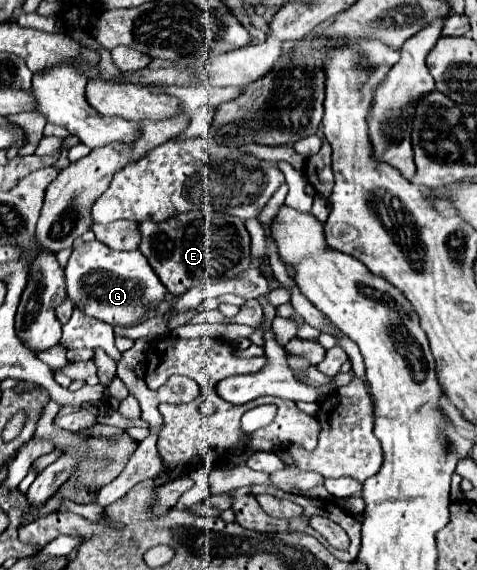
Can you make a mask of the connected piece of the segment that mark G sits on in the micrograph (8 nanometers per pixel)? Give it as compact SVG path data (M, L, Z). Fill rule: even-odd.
M97 239L91 243L81 241L73 247L65 265L65 279L69 299L87 315L111 325L129 325L141 319L147 309L155 307L167 293L141 251L113 251Z

